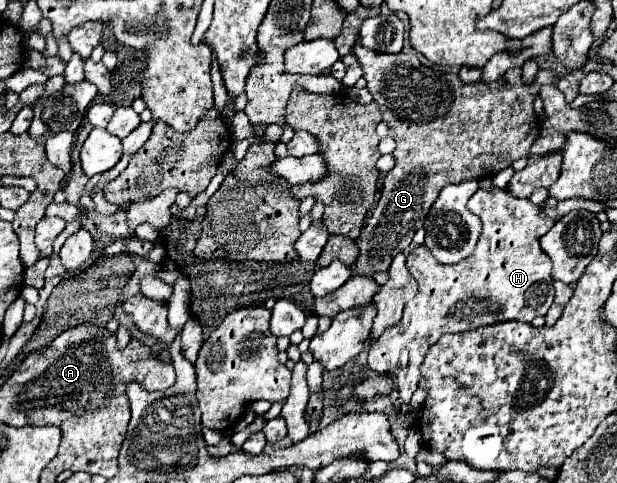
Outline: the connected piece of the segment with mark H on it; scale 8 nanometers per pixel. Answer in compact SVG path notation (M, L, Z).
M490 187L490 189L478 189L470 201L468 209L482 219L482 233L478 237L478 245L470 257L460 261L458 265L442 265L434 261L434 255L426 249L426 245L418 245L410 251L406 257L406 267L410 275L418 283L418 293L412 297L406 307L402 321L382 333L382 337L370 347L368 351L368 367L378 371L378 373L392 373L398 385L400 399L404 401L400 411L404 415L410 415L410 425L416 425L414 413L408 409L410 399L414 391L418 389L420 381L420 365L428 353L428 349L446 333L462 333L462 331L472 331L490 323L500 323L500 321L522 321L530 323L538 315L546 315L552 301L554 301L554 279L550 275L552 261L550 257L540 249L540 237L554 227L554 219L544 215L540 207L530 203L530 199L516 199L510 197L508 191Z

